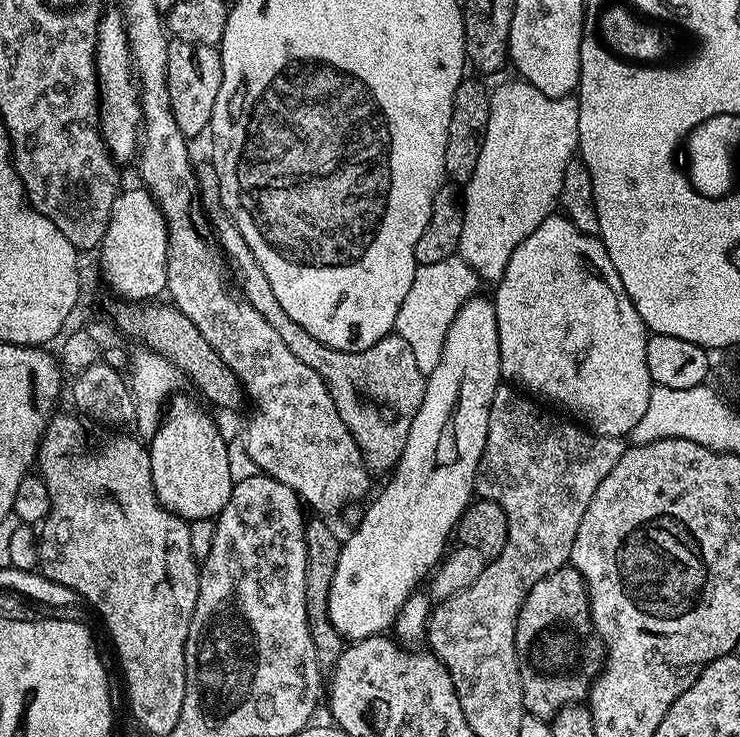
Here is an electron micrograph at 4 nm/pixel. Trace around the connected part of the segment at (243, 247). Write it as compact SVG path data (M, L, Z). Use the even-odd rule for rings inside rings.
M215 163L199 165L196 168L196 183L200 185L200 203L205 217L214 233L215 243L226 257L227 263L236 267L240 275L240 288L243 299L247 300L274 330L286 342L286 346L297 356L298 362L306 362L310 370L314 370L326 382L330 394L340 411L342 422L352 432L354 442L360 447L369 473L391 473L397 462L402 458L402 450L406 450L406 438L410 434L410 426L414 426L414 414L422 406L426 377L414 359L410 346L405 340L395 334L389 334L374 342L361 352L347 352L326 346L318 342L305 328L298 326L286 310L274 298L274 290L262 266L258 266L258 258L254 258L254 250L242 238L242 230L234 226L232 216L226 209L220 197L220 176L216 173Z

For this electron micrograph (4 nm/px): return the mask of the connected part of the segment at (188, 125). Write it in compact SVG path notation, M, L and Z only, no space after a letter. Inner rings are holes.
M173 39L168 45L168 89L170 110L174 110L174 122L185 138L200 136L209 131L214 102L218 102L218 90L222 90L222 58L210 44L198 44L194 40Z

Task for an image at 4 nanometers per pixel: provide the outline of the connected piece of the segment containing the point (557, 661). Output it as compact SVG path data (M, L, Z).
M565 566L554 570L546 578L534 582L516 623L516 657L520 663L520 681L524 710L529 716L551 721L568 704L578 704L588 699L588 691L604 666L604 643L592 626L592 611L588 587L578 570Z

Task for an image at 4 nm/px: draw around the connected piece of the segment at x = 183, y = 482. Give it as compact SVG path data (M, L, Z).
M173 395L169 399L162 423L147 445L154 494L167 512L173 512L184 520L210 520L220 515L232 493L232 460L228 457L228 444L219 426L212 421L210 413L204 412L205 405L199 399L191 400L188 396L180 395Z

